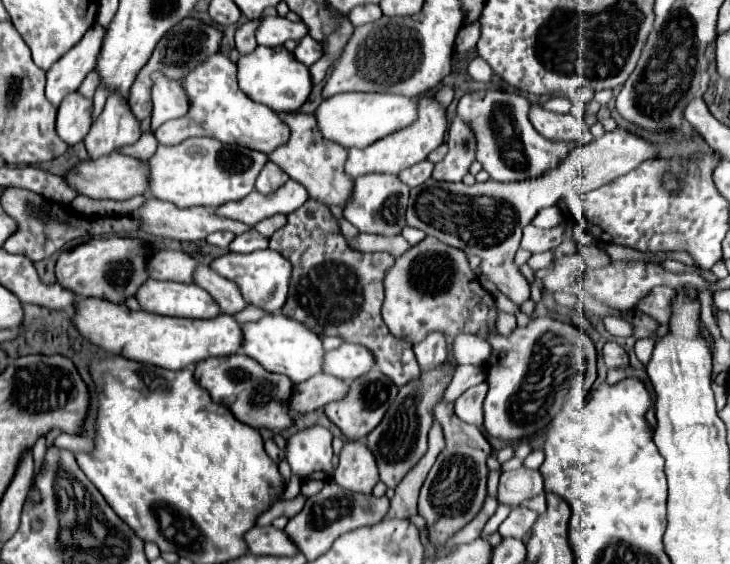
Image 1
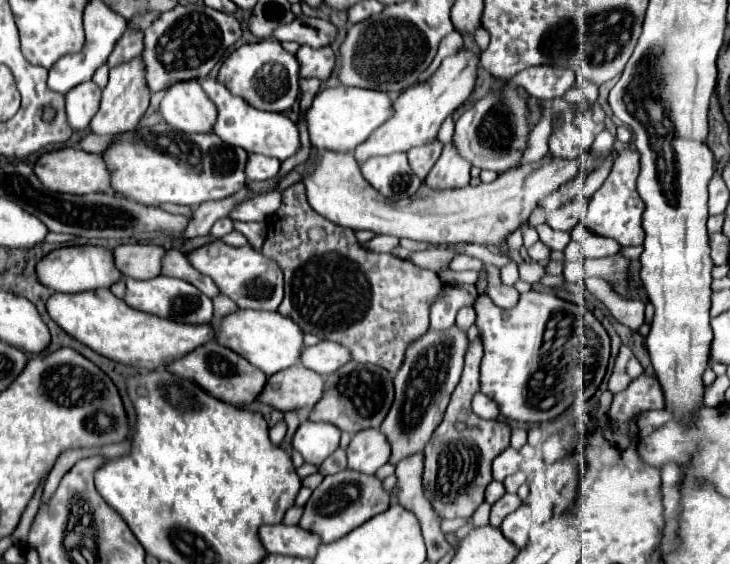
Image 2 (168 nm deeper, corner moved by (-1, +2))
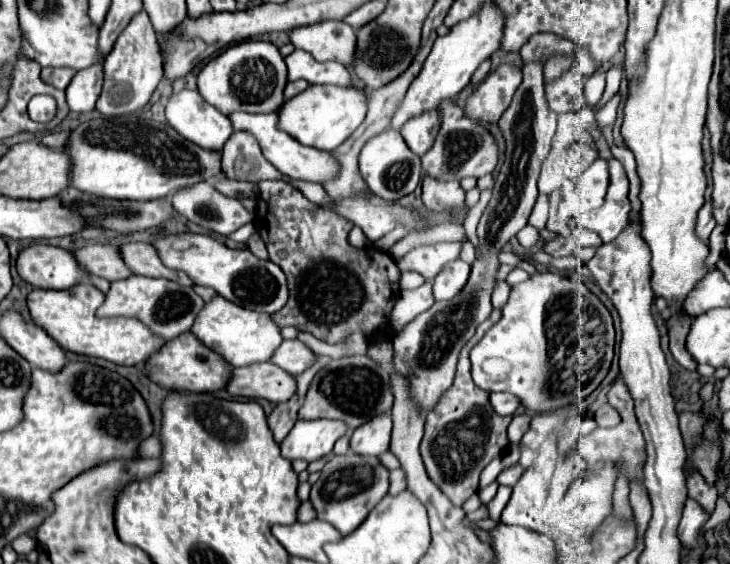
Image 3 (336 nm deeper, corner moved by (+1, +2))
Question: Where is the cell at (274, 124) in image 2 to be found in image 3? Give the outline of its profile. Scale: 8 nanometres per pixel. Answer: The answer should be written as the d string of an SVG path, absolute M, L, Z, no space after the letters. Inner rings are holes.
M234 112L230 116L230 120L234 124L234 130L252 132L256 136L266 160L272 162L288 178L314 182L314 184L326 184L340 174L340 162L336 160L334 152L318 150L318 148L312 148L312 146L302 146L300 142L296 142L286 132L280 132L276 128L276 114L240 114L240 112Z

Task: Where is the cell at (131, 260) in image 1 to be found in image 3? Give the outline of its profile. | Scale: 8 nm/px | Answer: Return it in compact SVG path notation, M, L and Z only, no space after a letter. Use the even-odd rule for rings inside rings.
M48 244L24 248L16 260L16 270L18 276L34 288L50 290L66 290L88 278L76 264L72 252Z

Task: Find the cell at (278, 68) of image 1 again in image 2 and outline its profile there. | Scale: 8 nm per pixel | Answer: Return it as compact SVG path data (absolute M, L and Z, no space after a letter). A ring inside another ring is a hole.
M260 40L254 44L240 46L226 58L218 78L230 88L230 92L234 92L236 96L242 96L254 108L268 110L268 112L288 110L300 94L298 58L286 52L276 40Z

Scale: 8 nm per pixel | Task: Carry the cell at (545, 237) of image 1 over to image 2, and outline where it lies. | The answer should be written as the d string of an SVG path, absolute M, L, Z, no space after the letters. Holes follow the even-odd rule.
M576 196L570 202L566 202L566 206L560 206L556 212L552 212L546 222L552 230L572 232L572 228L586 216L586 210L588 210L588 198Z

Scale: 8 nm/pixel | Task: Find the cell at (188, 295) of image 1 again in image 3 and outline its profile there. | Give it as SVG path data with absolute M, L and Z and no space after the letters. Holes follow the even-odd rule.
M128 276L124 280L112 282L110 290L106 292L104 304L98 308L98 316L112 318L136 318L146 328L150 328L156 336L162 336L164 340L176 338L190 330L196 314L204 306L204 300L188 286L180 286L176 282L170 282L166 278L144 278L144 276Z

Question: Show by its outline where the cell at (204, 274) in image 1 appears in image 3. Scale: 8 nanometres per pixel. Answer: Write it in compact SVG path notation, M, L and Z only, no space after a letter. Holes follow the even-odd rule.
M146 242L122 244L120 256L132 274L152 276L152 278L168 278L168 280L174 280L174 282L180 282L186 286L194 284L192 280L188 280L188 276L184 276L184 272L164 268L164 264L160 264L160 258L156 256L156 250L150 248L150 244L146 244Z

